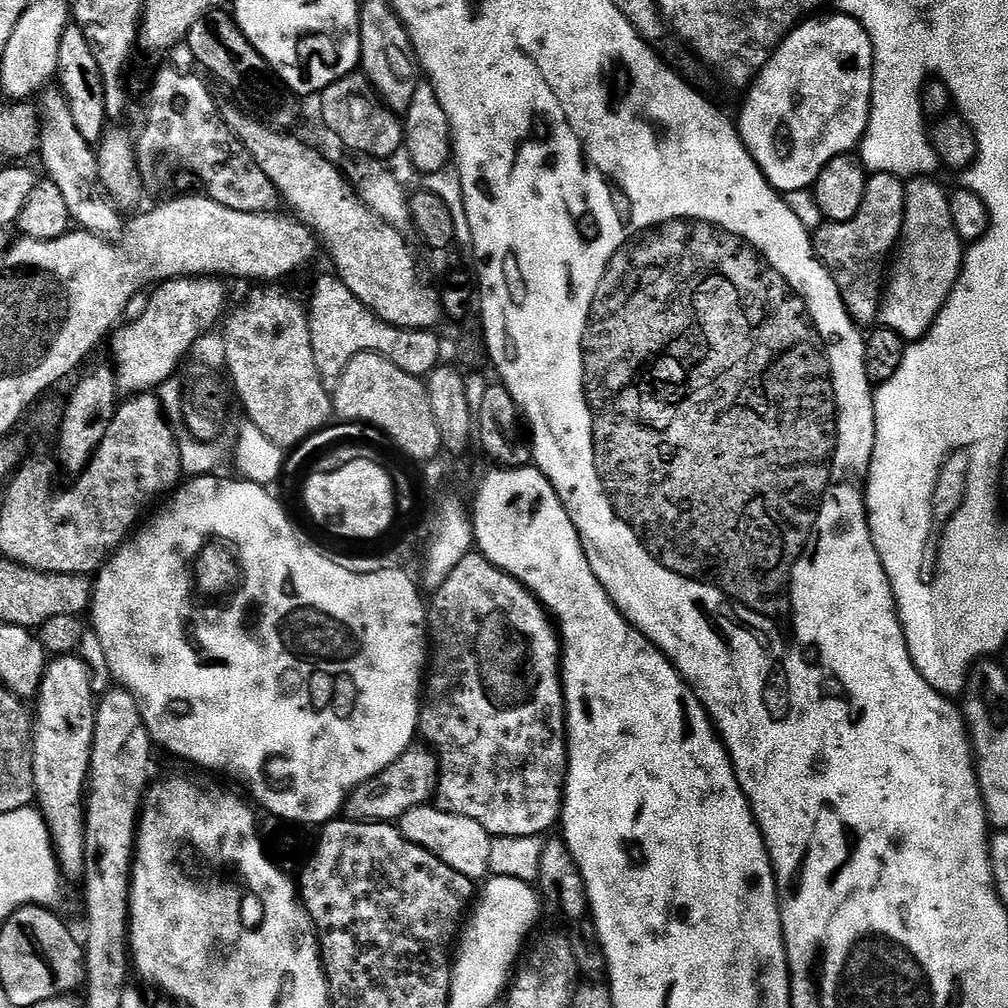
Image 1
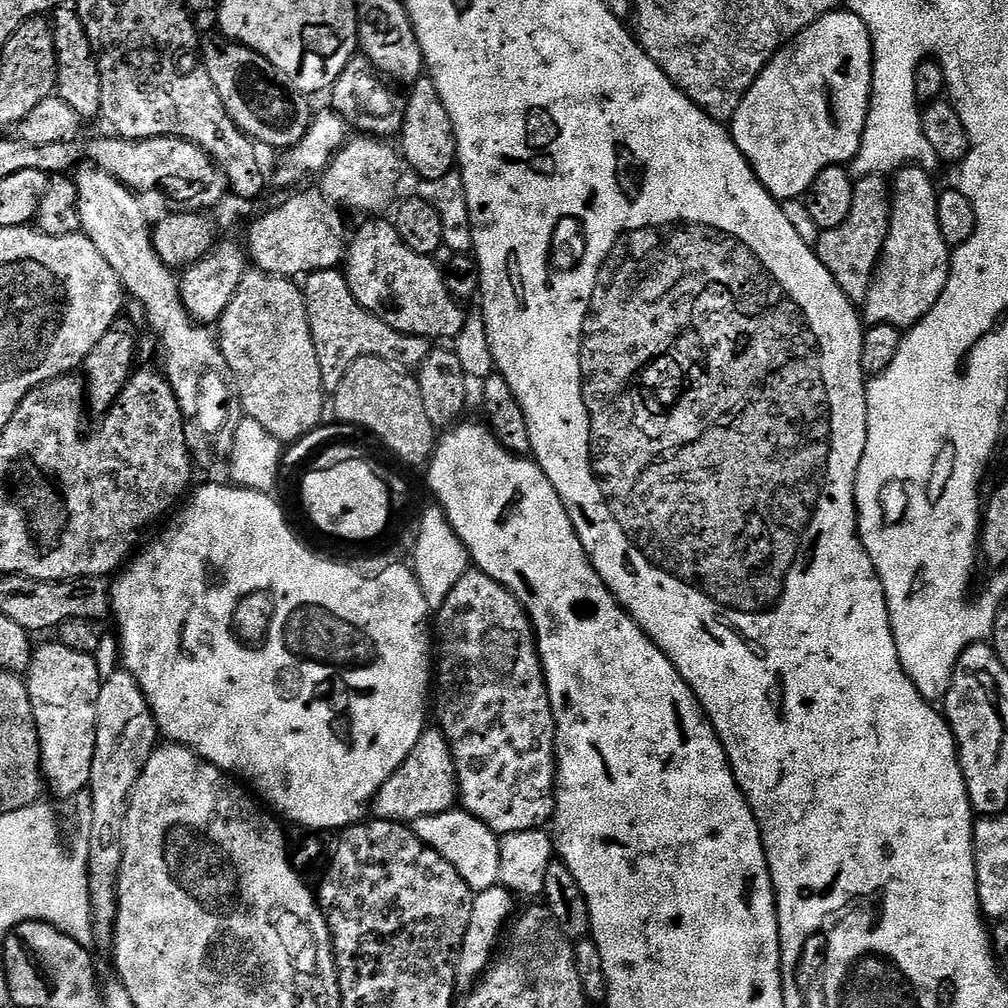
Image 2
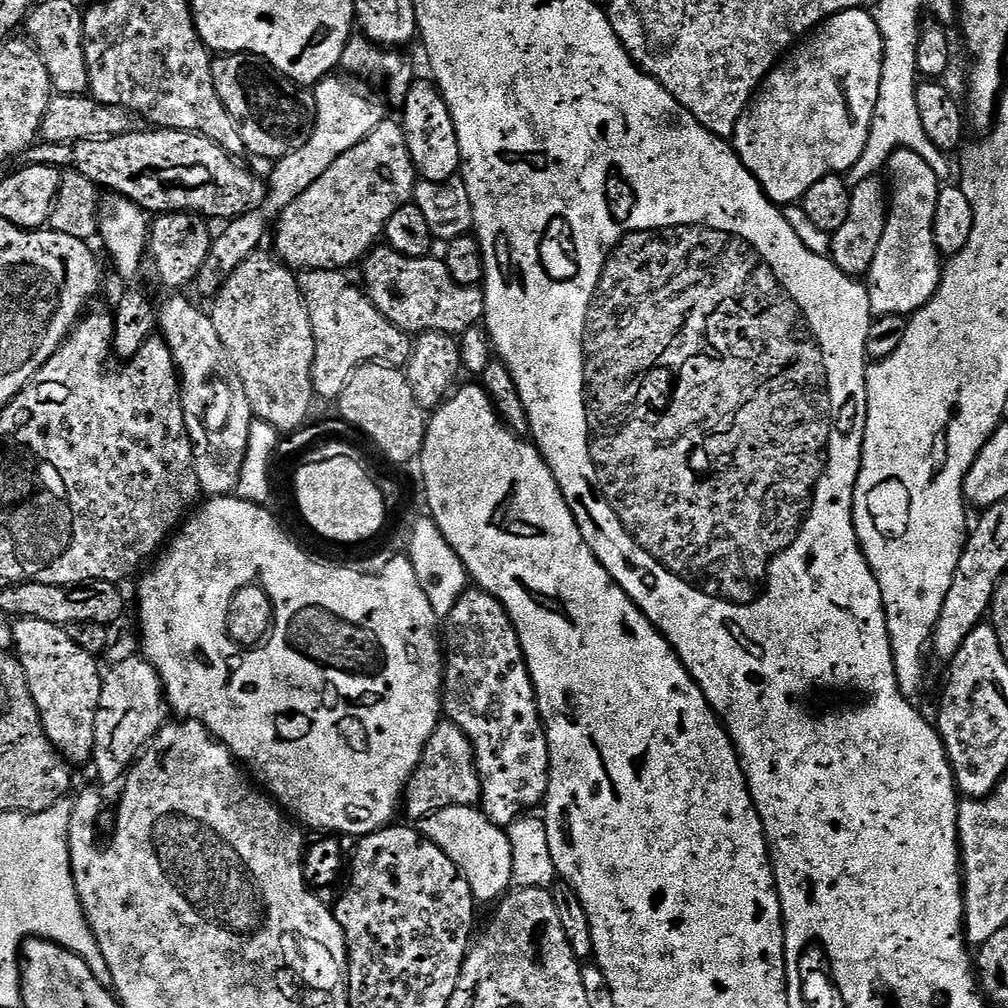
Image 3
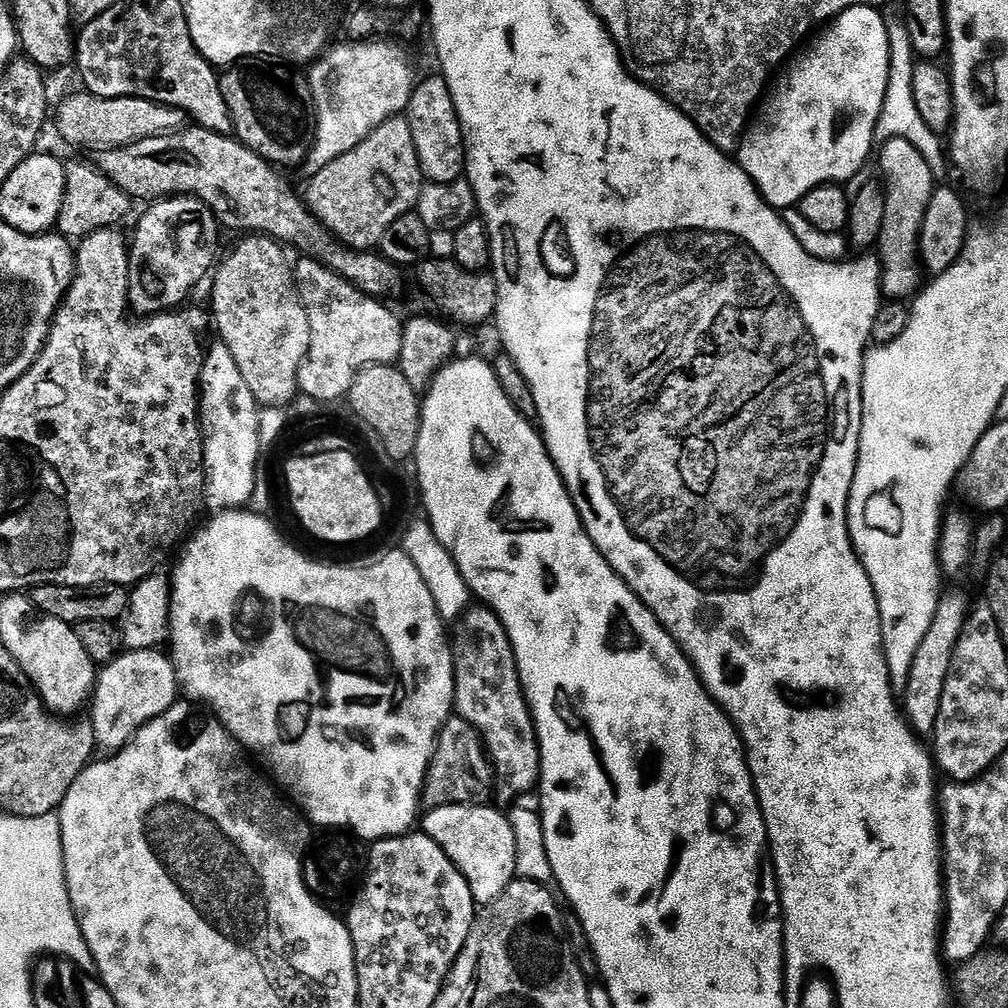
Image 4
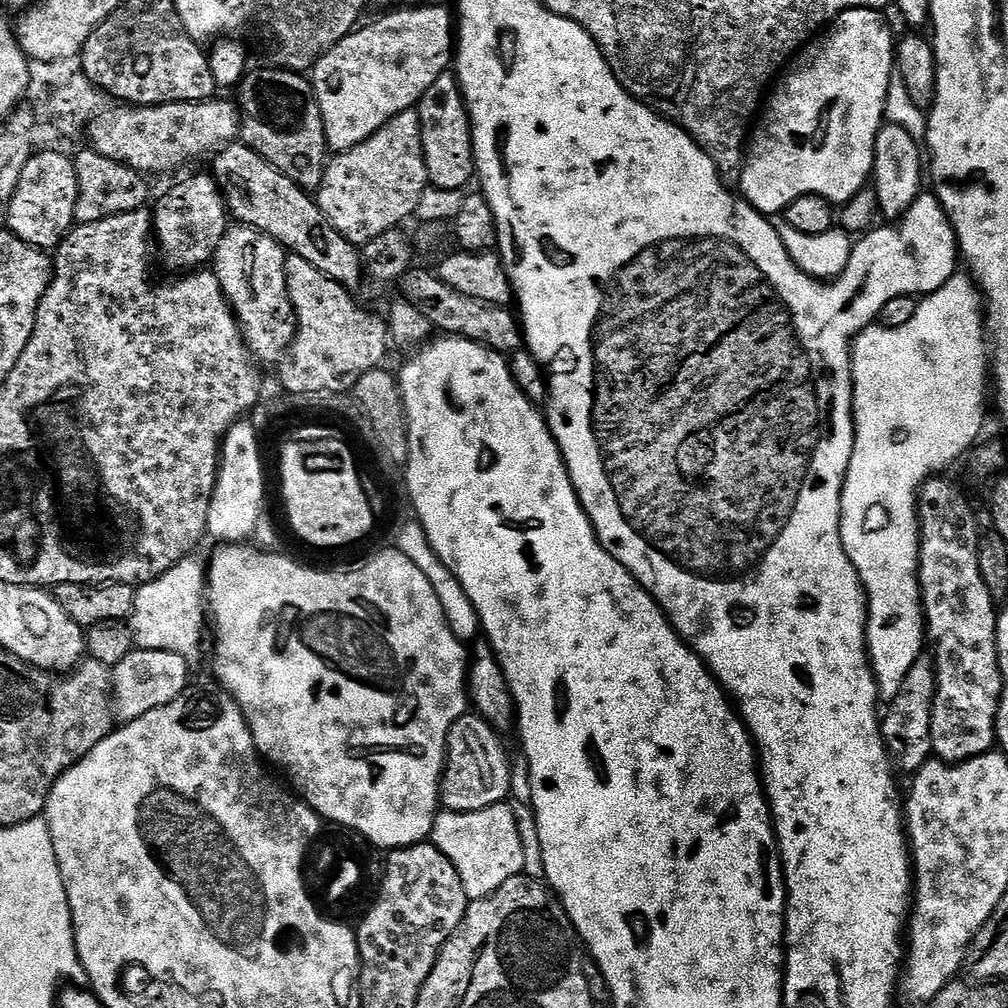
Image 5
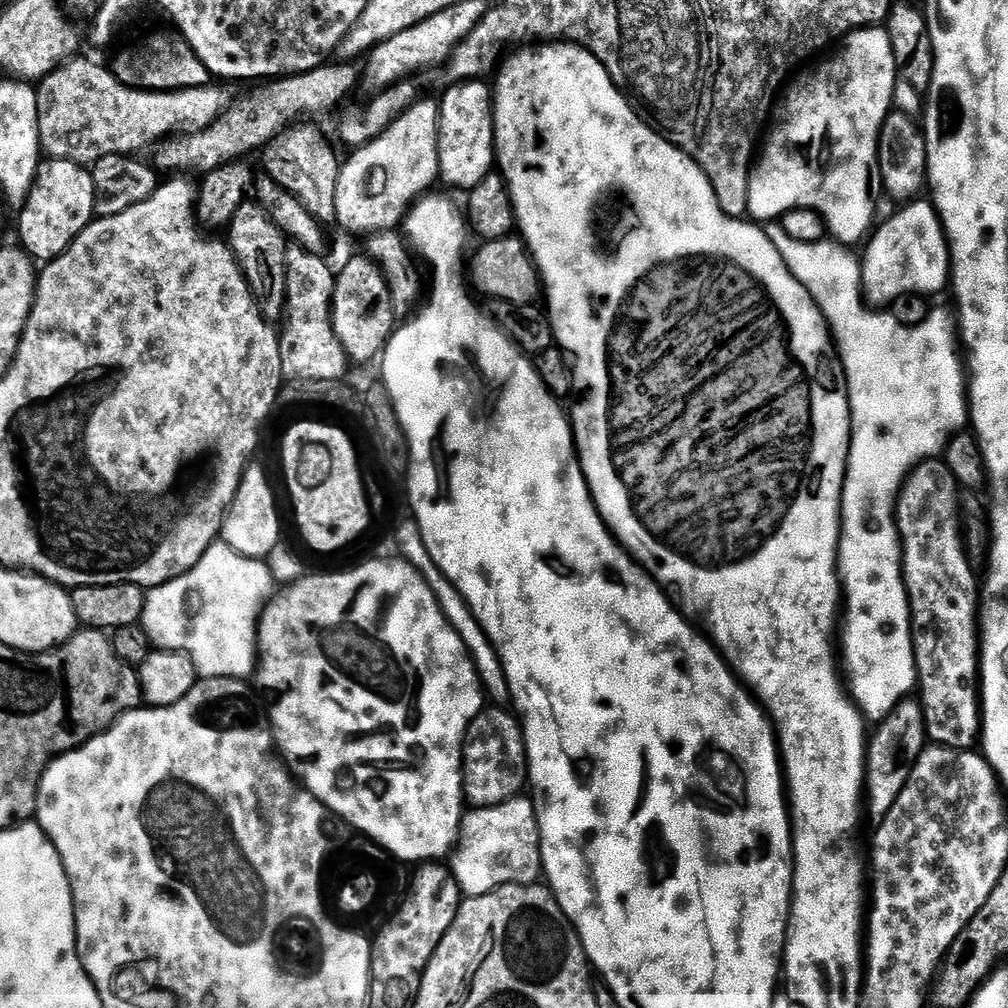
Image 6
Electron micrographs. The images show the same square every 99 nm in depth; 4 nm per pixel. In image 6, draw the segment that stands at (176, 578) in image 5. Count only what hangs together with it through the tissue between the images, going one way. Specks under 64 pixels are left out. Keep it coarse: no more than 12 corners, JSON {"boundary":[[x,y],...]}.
{"boundary":[[217,542],[145,595],[153,649],[243,681],[263,559]]}

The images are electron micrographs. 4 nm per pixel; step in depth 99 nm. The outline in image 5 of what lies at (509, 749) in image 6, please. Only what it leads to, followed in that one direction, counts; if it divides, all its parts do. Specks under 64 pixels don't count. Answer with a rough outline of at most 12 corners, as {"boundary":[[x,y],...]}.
{"boundary":[[479,714],[448,735],[440,803],[486,810],[509,799],[512,764]]}

